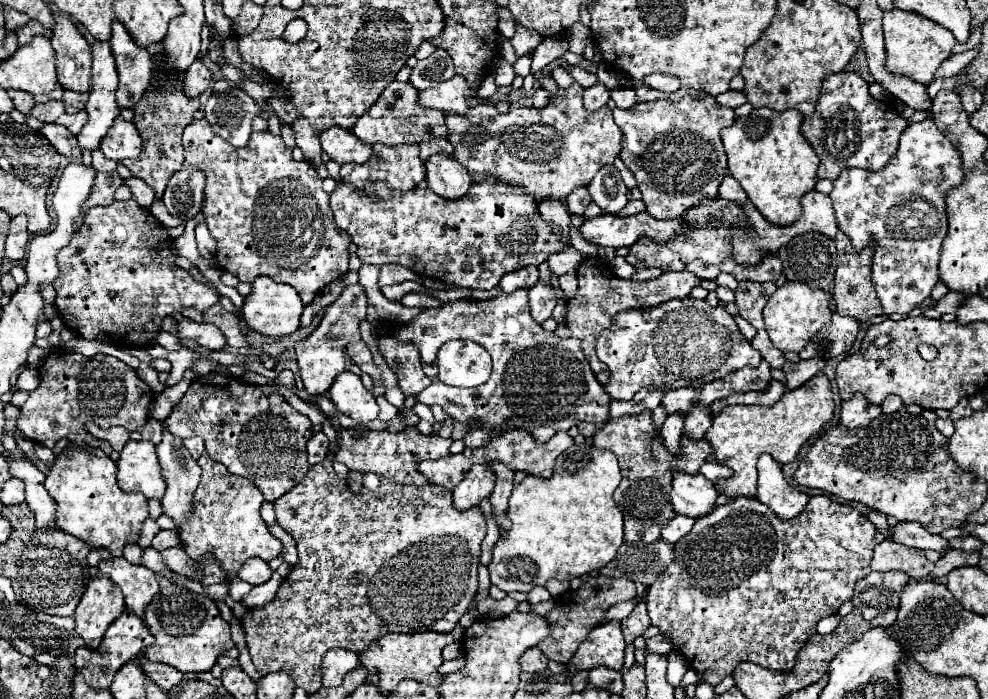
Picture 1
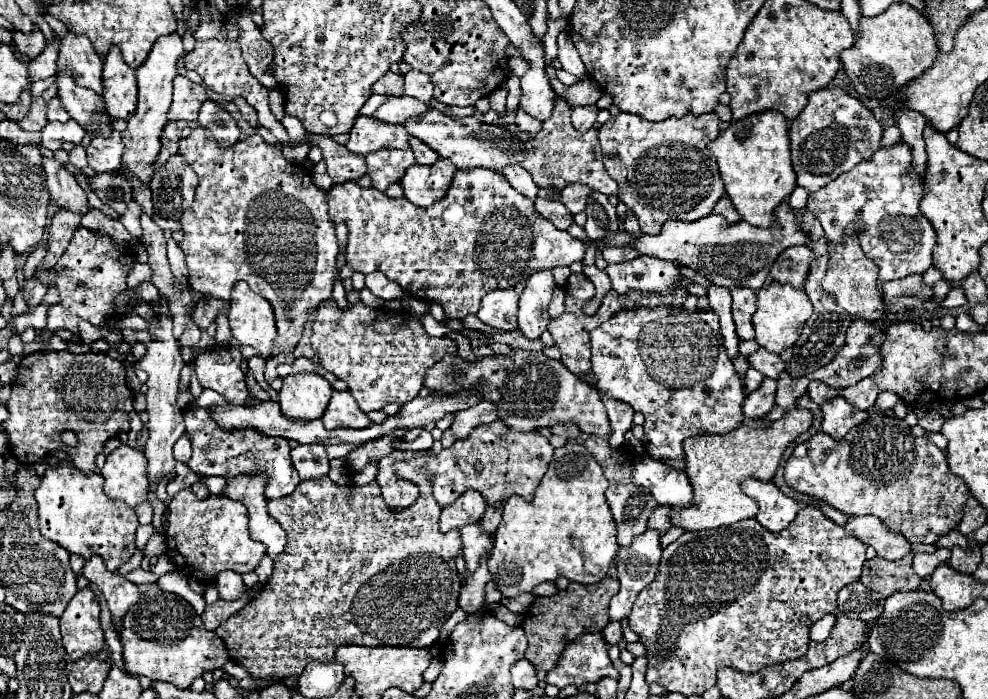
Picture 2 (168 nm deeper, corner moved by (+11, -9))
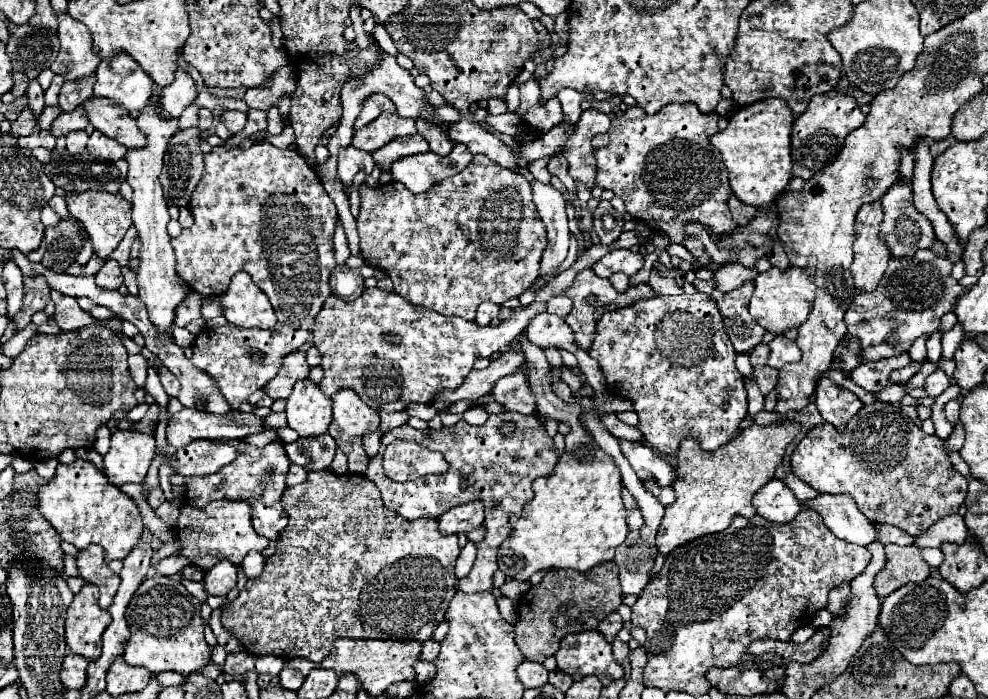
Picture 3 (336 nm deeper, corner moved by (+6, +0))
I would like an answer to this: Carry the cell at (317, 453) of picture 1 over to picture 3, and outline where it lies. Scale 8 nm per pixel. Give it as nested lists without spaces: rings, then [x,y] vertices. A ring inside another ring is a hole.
[[[323,434],[321,438],[297,438],[295,442],[285,444],[285,452],[291,462],[303,466],[307,472],[329,470],[335,458],[335,450],[337,444],[329,434]]]

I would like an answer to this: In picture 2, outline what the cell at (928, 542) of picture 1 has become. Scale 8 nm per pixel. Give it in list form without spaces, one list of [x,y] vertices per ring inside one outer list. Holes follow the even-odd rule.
[[[852,515],[844,523],[844,531],[860,539],[864,545],[874,547],[882,559],[902,559],[910,553],[910,543],[904,541],[900,533],[888,531],[876,517]]]

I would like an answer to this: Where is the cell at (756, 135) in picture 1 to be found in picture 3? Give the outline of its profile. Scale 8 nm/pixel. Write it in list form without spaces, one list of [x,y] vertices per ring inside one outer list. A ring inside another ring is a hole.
[[[767,98],[757,104],[737,110],[729,118],[729,126],[711,138],[711,144],[721,152],[729,170],[733,194],[749,206],[761,208],[777,200],[785,192],[791,176],[791,126],[793,112],[781,98]]]

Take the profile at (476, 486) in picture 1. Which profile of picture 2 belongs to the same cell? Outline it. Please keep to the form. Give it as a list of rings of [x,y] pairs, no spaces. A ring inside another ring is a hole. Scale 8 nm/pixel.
[[[466,491],[452,505],[442,509],[440,515],[440,531],[448,533],[452,529],[460,529],[468,523],[478,523],[486,511],[486,501],[476,491]]]

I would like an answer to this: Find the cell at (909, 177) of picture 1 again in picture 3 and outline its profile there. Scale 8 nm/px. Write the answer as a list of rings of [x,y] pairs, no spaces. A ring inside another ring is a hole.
[[[897,180],[881,198],[881,208],[883,208],[883,222],[881,222],[881,240],[887,244],[889,252],[893,258],[905,258],[905,256],[913,256],[913,252],[921,250],[921,248],[931,248],[933,242],[937,240],[933,226],[929,224],[929,218],[925,220],[925,216],[915,208],[913,204],[913,190],[911,190],[911,182],[909,180]]]

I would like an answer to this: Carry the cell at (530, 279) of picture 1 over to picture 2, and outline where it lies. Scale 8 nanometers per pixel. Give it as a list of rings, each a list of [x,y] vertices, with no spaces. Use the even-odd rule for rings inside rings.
[[[494,289],[488,291],[480,303],[480,311],[476,313],[478,319],[494,329],[500,331],[514,331],[518,313],[518,295],[514,289]]]

